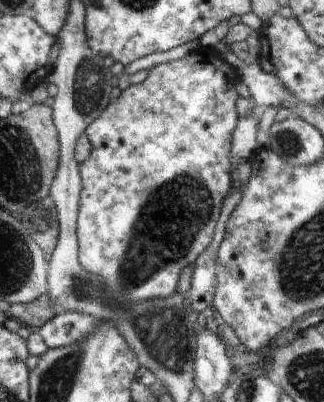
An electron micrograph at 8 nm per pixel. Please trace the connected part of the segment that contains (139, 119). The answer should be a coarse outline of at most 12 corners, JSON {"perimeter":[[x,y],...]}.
{"perimeter":[[154,66],[85,134],[78,261],[173,296],[236,172],[242,72]]}

